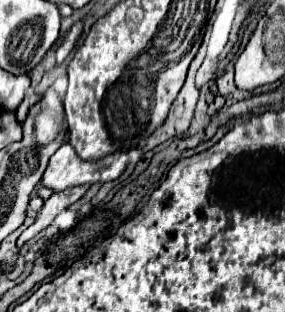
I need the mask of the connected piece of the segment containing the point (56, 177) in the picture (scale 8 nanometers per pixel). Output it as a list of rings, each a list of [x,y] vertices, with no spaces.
[[[63,144],[53,154],[41,182],[55,192],[79,184],[103,184],[109,180],[117,180],[123,174],[127,160],[129,152],[115,152],[111,156],[105,156],[103,160],[81,160],[71,148],[71,144]]]

